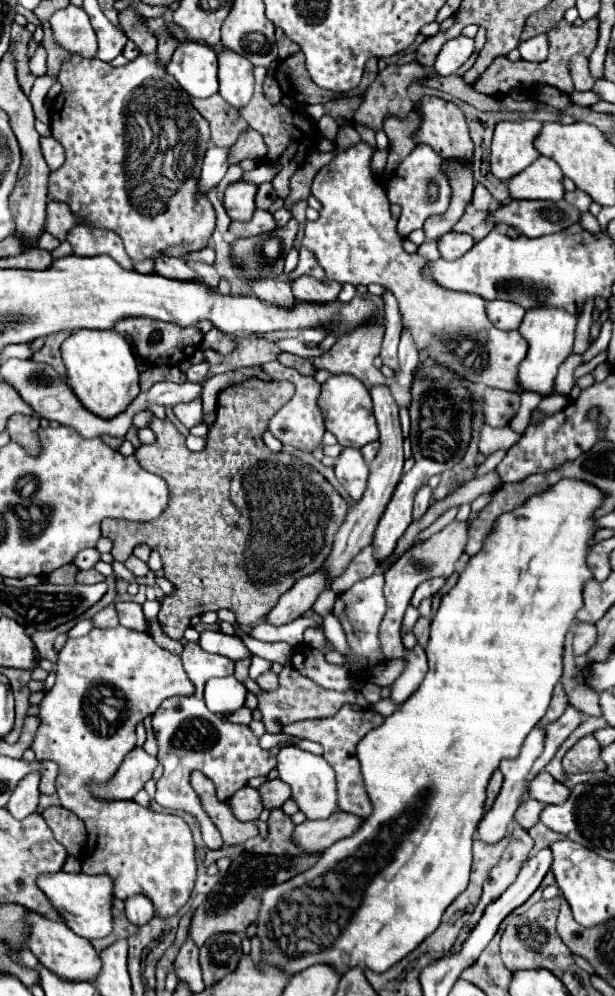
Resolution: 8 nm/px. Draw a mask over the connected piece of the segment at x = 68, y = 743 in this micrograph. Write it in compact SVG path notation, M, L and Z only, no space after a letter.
M123 626L115 628L93 628L87 636L71 638L59 652L57 660L57 680L55 686L43 696L39 704L39 728L31 750L37 760L53 760L59 766L59 776L55 780L57 796L61 806L71 810L85 822L89 840L87 856L83 858L83 872L87 874L107 874L113 880L113 896L129 898L131 894L147 894L159 916L167 918L177 914L177 910L189 900L195 884L197 864L195 846L189 826L171 814L157 814L151 808L143 808L133 800L119 800L113 804L103 804L93 798L87 790L89 782L107 782L111 778L127 752L135 748L135 726L153 714L159 704L173 696L191 696L195 692L187 674L183 674L181 658L163 650L147 632L133 632Z

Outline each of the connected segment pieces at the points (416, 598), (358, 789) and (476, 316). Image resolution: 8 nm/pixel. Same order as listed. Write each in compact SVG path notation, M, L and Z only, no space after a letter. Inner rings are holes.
M431 578L426 582L421 583L415 590L411 598L411 606L417 608L421 604L421 600L429 598L439 592L439 588L445 584L443 578Z
M343 706L335 714L329 718L317 718L317 720L303 720L303 722L293 722L289 726L283 728L283 734L295 736L295 738L307 738L313 742L319 742L325 748L323 758L335 768L337 774L337 794L339 794L339 806L349 812L355 814L359 818L367 818L371 814L371 802L365 796L365 786L363 786L363 778L361 778L361 770L359 770L359 760L357 760L357 752L355 746L357 742L371 732L373 728L381 726L383 718L371 710L353 710L351 706Z
M359 142L355 146L349 146L343 152L337 152L335 158L323 166L315 180L313 180L313 196L321 202L321 212L319 220L307 222L303 230L303 240L301 246L313 252L317 258L319 266L325 270L327 278L337 280L341 284L353 284L353 286L369 286L369 284L381 284L387 288L397 304L399 304L399 314L401 314L401 328L409 330L413 336L413 342L417 350L427 350L429 356L439 364L439 366L451 366L451 370L473 384L485 384L491 388L501 388L501 390L513 390L515 388L515 370L519 368L519 362L523 360L527 352L527 342L519 338L517 330L501 332L497 330L489 318L485 316L485 300L479 298L477 294L469 292L451 292L437 282L433 282L429 276L423 276L423 270L427 268L429 260L419 256L419 254L407 254L403 250L403 236L397 232L397 220L389 212L389 200L387 200L386 190L381 184L381 179L371 174L371 156L373 148L367 142ZM463 338L471 338L471 358L467 362L459 362L459 358L465 358L459 354L459 344Z

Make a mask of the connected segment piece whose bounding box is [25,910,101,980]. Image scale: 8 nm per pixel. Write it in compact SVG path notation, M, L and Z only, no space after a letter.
M27 912L25 924L29 926L29 938L27 938L27 948L37 956L37 960L47 966L51 972L63 976L63 978L75 978L75 980L93 980L99 970L99 954L91 946L89 940L79 938L73 930L67 930L63 922L55 922L49 918L43 918L37 912Z

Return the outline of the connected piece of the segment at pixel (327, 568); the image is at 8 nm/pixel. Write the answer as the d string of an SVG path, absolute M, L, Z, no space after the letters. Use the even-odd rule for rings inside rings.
M375 386L369 390L371 398L373 398L373 408L375 408L375 418L377 418L377 426L381 432L381 448L375 456L375 460L369 464L369 482L367 482L367 490L363 494L363 498L353 504L353 508L347 512L347 518L343 522L343 526L339 528L339 532L335 534L335 544L333 550L329 554L329 558L323 564L323 572L327 574L327 582L331 584L335 578L339 578L349 562L365 548L371 544L375 526L381 518L381 512L385 510L387 502L393 496L393 490L397 486L397 482L401 480L403 474L403 434L401 434L401 424L399 424L399 408L395 406L395 400L391 398L391 392L387 386Z

